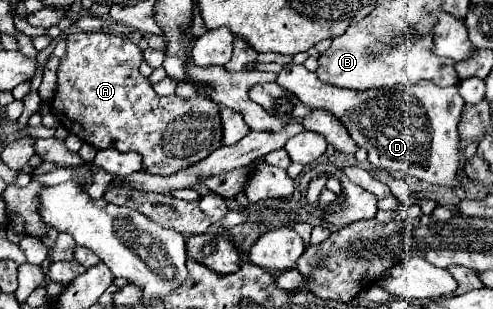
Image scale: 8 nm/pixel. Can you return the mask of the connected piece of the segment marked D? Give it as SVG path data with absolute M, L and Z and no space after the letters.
M288 63L278 73L276 83L298 95L298 99L308 105L310 109L326 109L332 115L336 115L342 125L348 129L352 139L358 147L364 147L368 151L368 161L376 165L378 169L384 169L388 173L404 171L420 181L440 185L446 189L458 187L458 165L460 165L460 135L458 135L458 123L464 109L464 101L458 95L456 87L434 87L432 83L418 83L410 89L406 87L392 87L392 89L370 89L370 91L354 91L354 89L340 89L330 87L316 79L316 73L308 71L304 65Z

